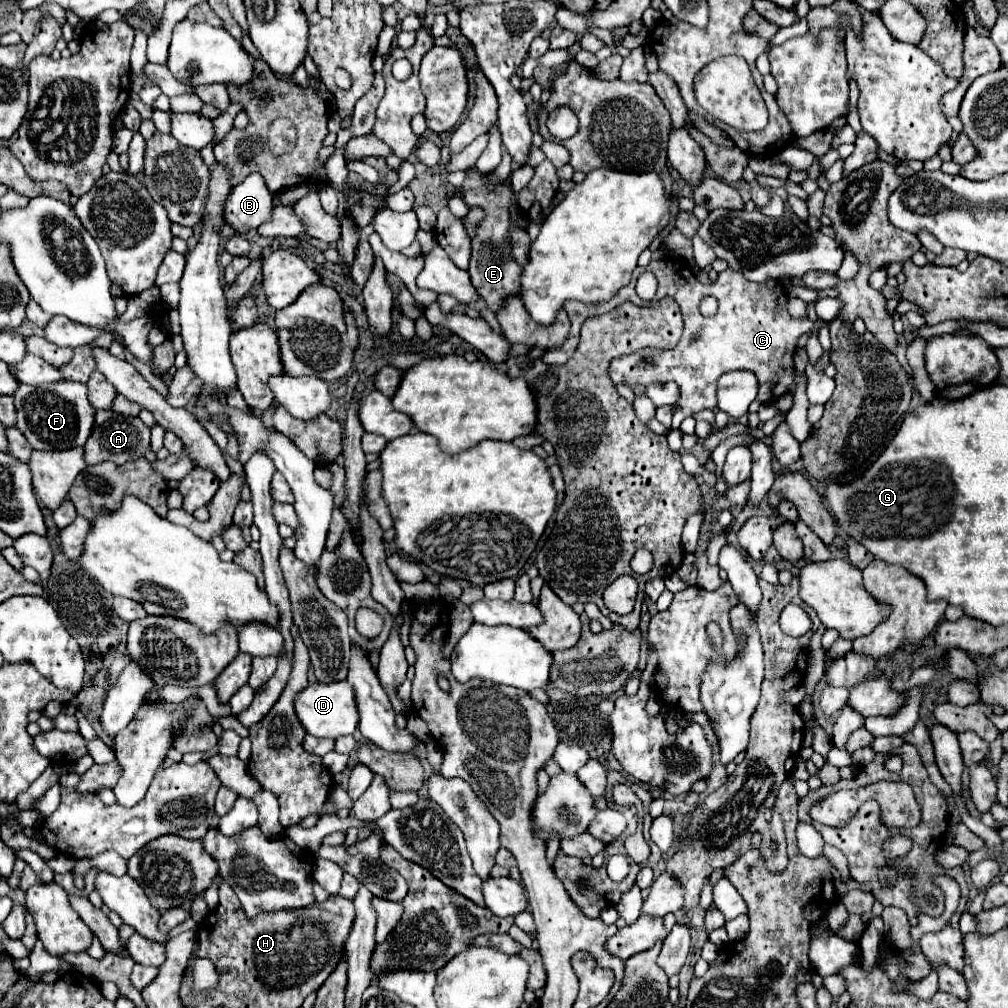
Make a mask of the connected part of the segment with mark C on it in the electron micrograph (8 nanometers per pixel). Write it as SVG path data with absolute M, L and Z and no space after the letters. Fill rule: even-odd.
M683 258L651 260L647 272L655 274L657 278L657 296L671 296L679 304L679 308L683 308L685 330L673 350L645 348L629 356L615 358L609 372L615 384L627 382L633 388L635 384L649 386L651 382L677 382L681 388L681 398L673 406L673 430L679 428L683 418L693 416L693 412L715 408L717 380L723 372L729 370L749 370L757 376L759 390L756 399L762 404L775 402L779 396L795 388L793 394L799 406L803 406L803 410L807 408L807 376L799 374L793 368L793 356L797 340L813 328L813 322L807 316L793 318L787 312L789 298L781 282L751 282L745 280L743 274L727 268L719 274L719 280L715 284L705 286L693 276ZM705 296L715 296L719 302L719 310L711 318L703 318L699 312L699 302ZM695 334L699 338L693 342L691 336Z

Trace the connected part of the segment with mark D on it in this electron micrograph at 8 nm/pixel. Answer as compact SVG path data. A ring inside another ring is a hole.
M347 680L343 682L331 682L331 684L309 684L295 700L297 716L307 730L307 734L313 734L317 738L339 738L345 734L353 734L359 724L359 712L355 708L355 692L349 686Z

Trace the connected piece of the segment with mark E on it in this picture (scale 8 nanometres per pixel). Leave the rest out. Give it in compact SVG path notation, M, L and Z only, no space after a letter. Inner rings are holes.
M475 168L467 170L467 178L463 186L459 188L463 202L467 208L481 208L485 212L485 218L477 224L475 236L471 238L471 264L469 274L473 286L479 290L481 298L487 302L487 306L497 312L507 296L519 294L519 278L523 268L515 262L511 254L511 240L509 240L509 228L511 228L511 206L513 206L513 190L509 180L493 182L489 180L489 174L483 174Z

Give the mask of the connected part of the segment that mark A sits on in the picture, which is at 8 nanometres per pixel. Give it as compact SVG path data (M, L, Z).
M97 410L93 434L85 444L85 462L91 466L109 460L115 464L125 464L143 458L149 448L151 448L151 428L145 426L139 418L123 416L113 410Z

